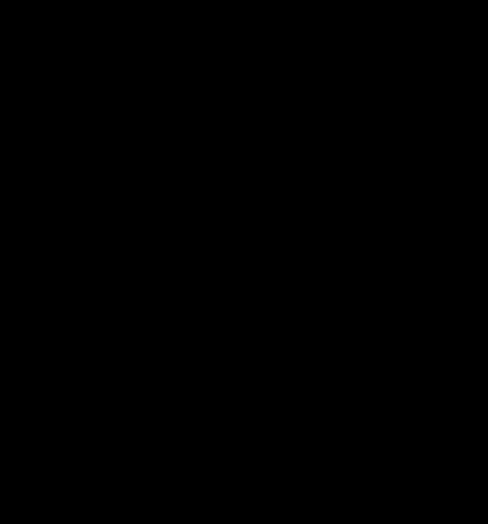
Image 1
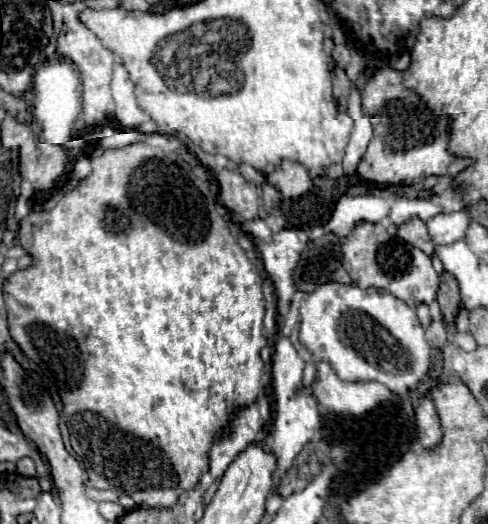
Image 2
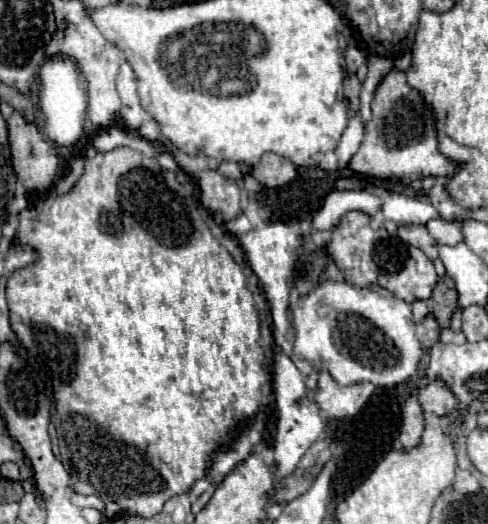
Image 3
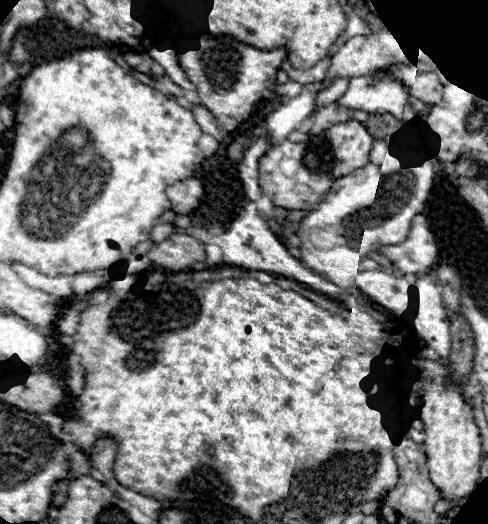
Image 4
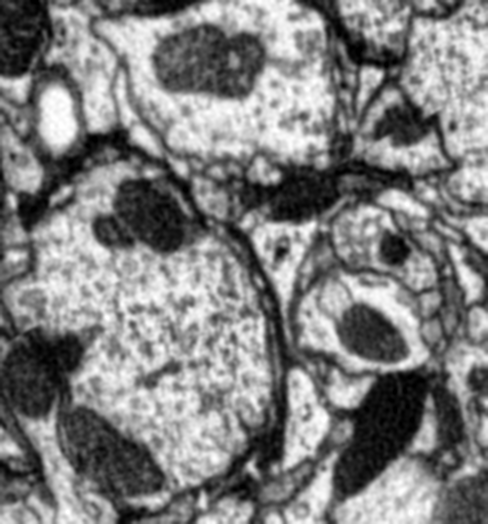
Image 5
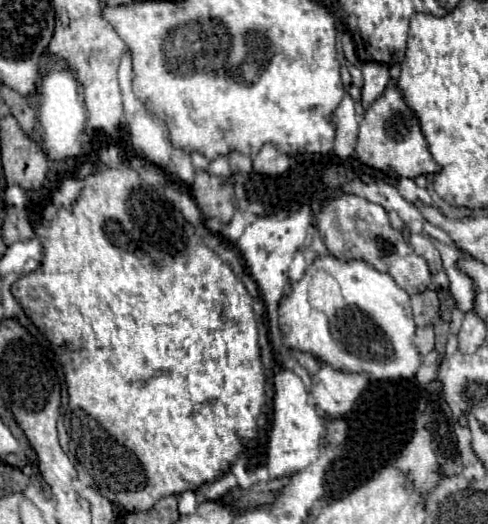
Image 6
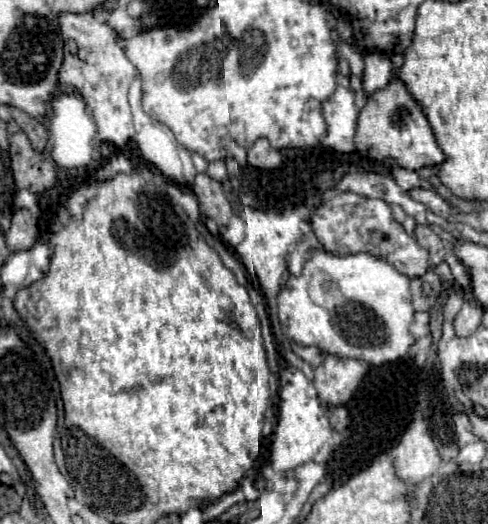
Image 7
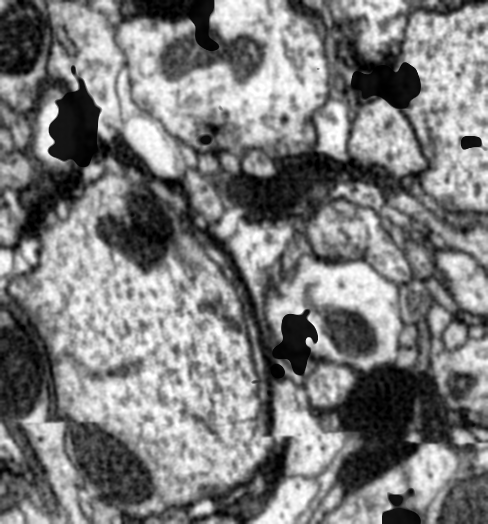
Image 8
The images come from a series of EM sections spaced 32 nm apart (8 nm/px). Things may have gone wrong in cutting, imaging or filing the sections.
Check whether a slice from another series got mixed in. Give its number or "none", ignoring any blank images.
none

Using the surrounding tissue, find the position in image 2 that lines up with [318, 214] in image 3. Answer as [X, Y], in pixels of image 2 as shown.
[328, 222]

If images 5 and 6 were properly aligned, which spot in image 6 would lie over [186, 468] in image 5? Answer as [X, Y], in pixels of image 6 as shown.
[173, 469]

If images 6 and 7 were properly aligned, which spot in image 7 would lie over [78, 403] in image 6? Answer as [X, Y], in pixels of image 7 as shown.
[74, 420]

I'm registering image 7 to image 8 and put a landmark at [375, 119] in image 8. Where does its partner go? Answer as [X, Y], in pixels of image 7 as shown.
[385, 109]

